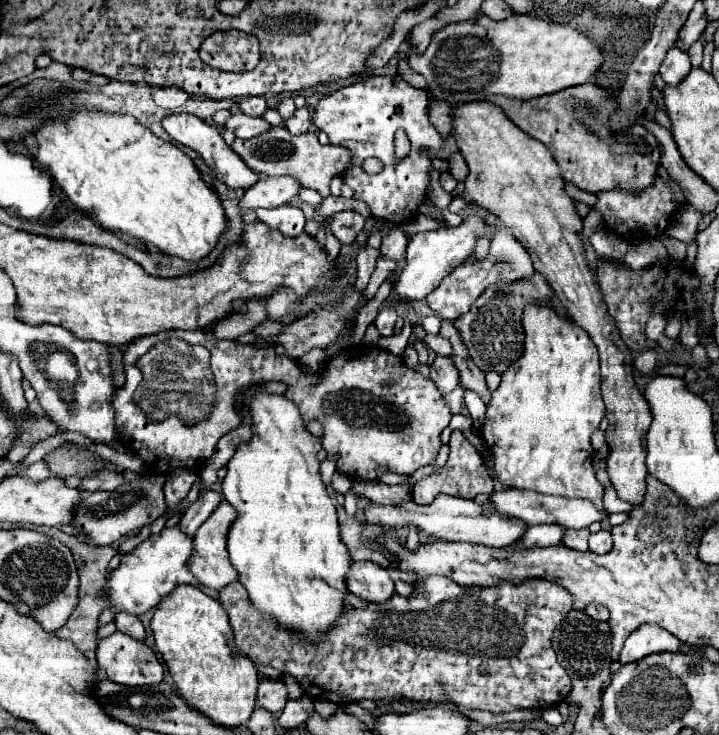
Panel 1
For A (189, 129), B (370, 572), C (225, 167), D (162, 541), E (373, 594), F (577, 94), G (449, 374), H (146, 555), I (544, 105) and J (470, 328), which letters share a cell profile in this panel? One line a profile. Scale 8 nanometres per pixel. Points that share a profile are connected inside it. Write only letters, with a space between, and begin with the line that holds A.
A C
B E
D H
F I
G
J

